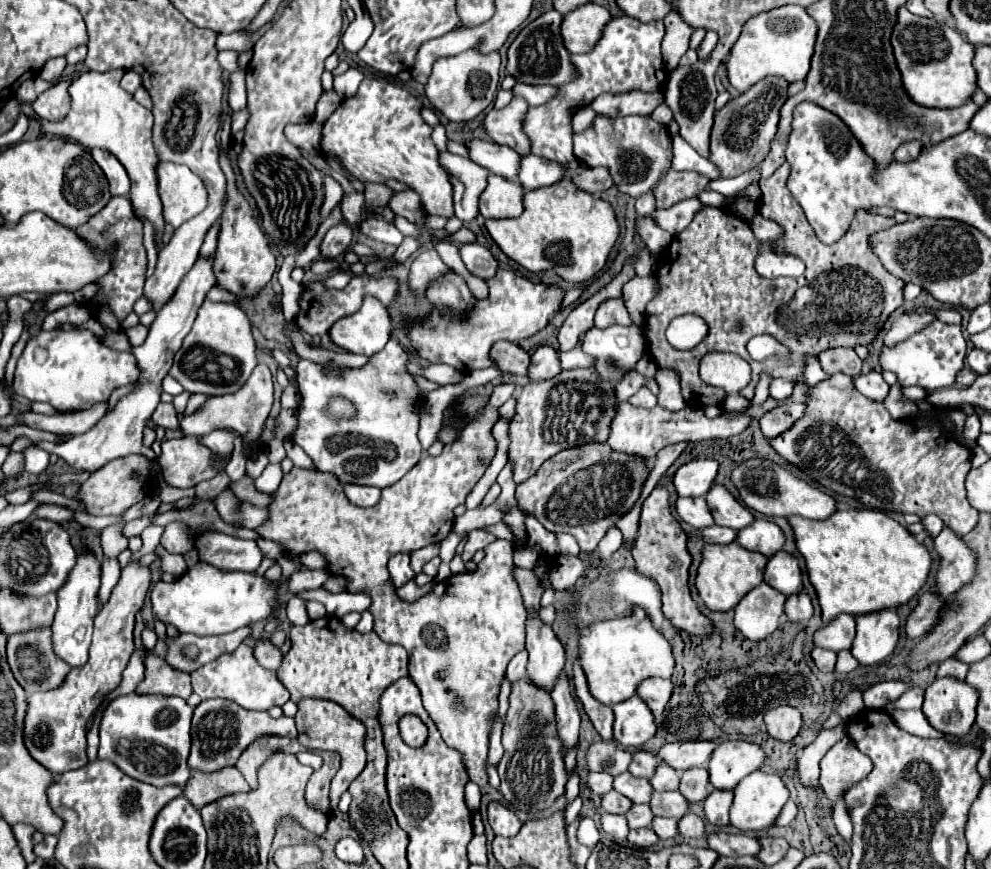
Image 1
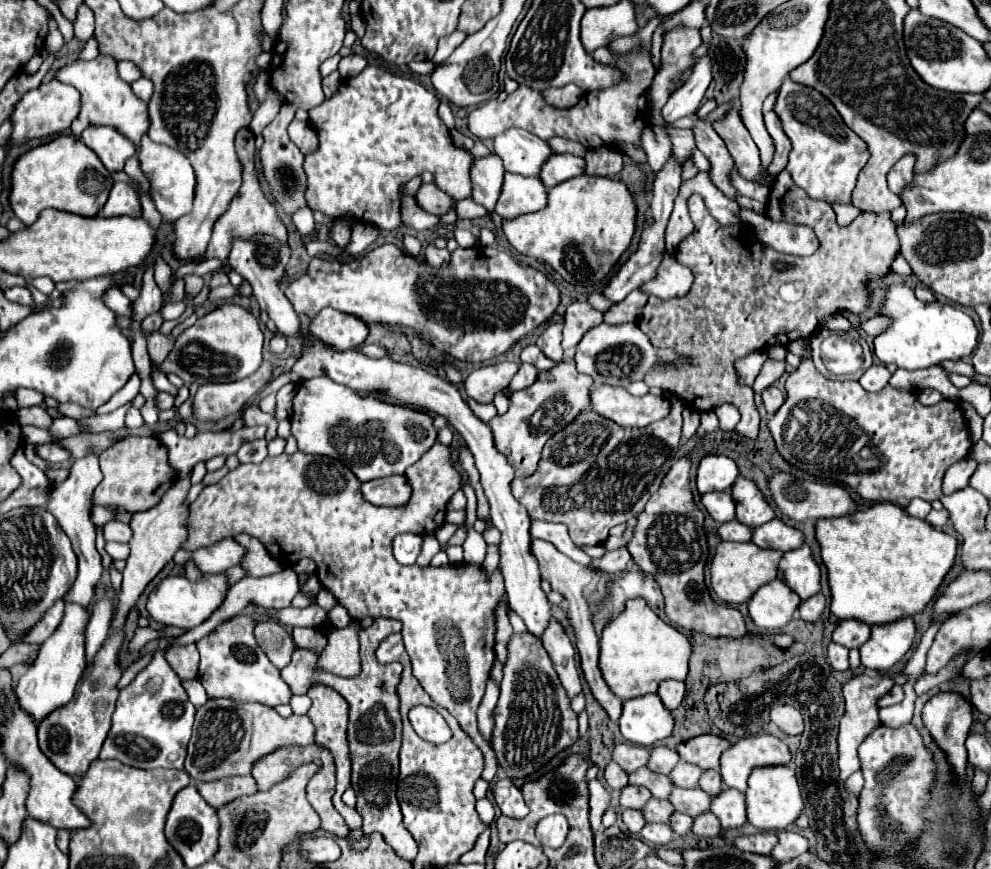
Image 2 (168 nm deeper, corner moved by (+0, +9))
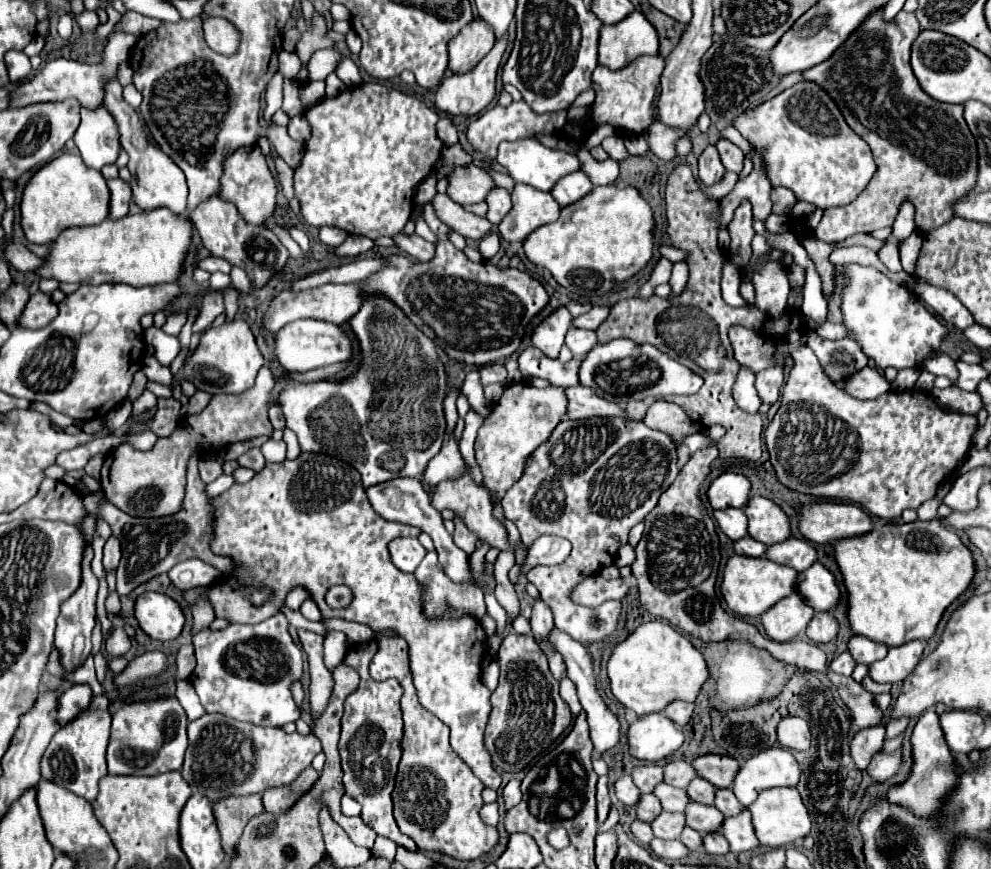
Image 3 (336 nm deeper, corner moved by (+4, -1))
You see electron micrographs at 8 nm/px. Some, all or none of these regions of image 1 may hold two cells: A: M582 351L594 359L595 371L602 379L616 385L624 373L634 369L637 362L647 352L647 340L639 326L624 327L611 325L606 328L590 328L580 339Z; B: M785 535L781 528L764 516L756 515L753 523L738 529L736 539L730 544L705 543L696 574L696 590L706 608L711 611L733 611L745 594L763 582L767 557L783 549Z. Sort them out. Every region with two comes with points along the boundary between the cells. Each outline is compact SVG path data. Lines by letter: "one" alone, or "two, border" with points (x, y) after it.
A: one
B: two, border (735, 541), (743, 547), (759, 551), (766, 557)

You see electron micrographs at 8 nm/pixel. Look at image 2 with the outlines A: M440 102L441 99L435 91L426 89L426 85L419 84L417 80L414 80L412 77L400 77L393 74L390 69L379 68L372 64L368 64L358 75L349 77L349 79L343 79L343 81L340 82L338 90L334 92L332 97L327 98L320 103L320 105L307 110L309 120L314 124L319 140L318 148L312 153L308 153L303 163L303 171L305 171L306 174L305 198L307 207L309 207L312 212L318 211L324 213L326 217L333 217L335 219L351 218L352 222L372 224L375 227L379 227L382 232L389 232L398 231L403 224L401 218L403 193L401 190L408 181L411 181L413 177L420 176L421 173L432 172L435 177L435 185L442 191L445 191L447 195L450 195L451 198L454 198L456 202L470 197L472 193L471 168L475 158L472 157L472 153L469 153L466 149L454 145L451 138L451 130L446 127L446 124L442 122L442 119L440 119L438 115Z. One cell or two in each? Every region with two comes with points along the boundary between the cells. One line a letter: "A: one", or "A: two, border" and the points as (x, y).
A: one

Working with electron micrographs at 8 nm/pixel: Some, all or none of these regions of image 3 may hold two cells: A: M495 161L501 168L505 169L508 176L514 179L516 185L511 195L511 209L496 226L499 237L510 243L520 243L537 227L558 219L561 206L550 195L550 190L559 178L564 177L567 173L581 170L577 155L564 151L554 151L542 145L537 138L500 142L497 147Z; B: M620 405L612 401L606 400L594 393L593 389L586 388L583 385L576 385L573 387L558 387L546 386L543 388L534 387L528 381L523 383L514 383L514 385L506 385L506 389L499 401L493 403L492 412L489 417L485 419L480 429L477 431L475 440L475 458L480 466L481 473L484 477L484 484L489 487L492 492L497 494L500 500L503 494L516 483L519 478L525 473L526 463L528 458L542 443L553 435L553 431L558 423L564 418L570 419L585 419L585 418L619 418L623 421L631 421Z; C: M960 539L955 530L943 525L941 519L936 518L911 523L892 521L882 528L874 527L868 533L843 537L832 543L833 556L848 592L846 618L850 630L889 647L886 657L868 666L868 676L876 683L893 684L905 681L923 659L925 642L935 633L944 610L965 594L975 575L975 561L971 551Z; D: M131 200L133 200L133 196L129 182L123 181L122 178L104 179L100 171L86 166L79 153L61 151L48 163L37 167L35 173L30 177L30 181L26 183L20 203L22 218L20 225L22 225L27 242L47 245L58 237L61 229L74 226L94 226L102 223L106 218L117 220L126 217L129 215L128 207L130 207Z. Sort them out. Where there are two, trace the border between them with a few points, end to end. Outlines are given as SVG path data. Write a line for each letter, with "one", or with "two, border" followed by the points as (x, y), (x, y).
A: two, border (515, 183), (524, 182), (549, 192)
B: two, border (566, 388), (565, 395), (568, 402), (567, 417)
C: two, border (925, 641), (912, 639), (889, 647)
D: two, border (107, 180), (106, 185), (109, 191), (107, 217)

